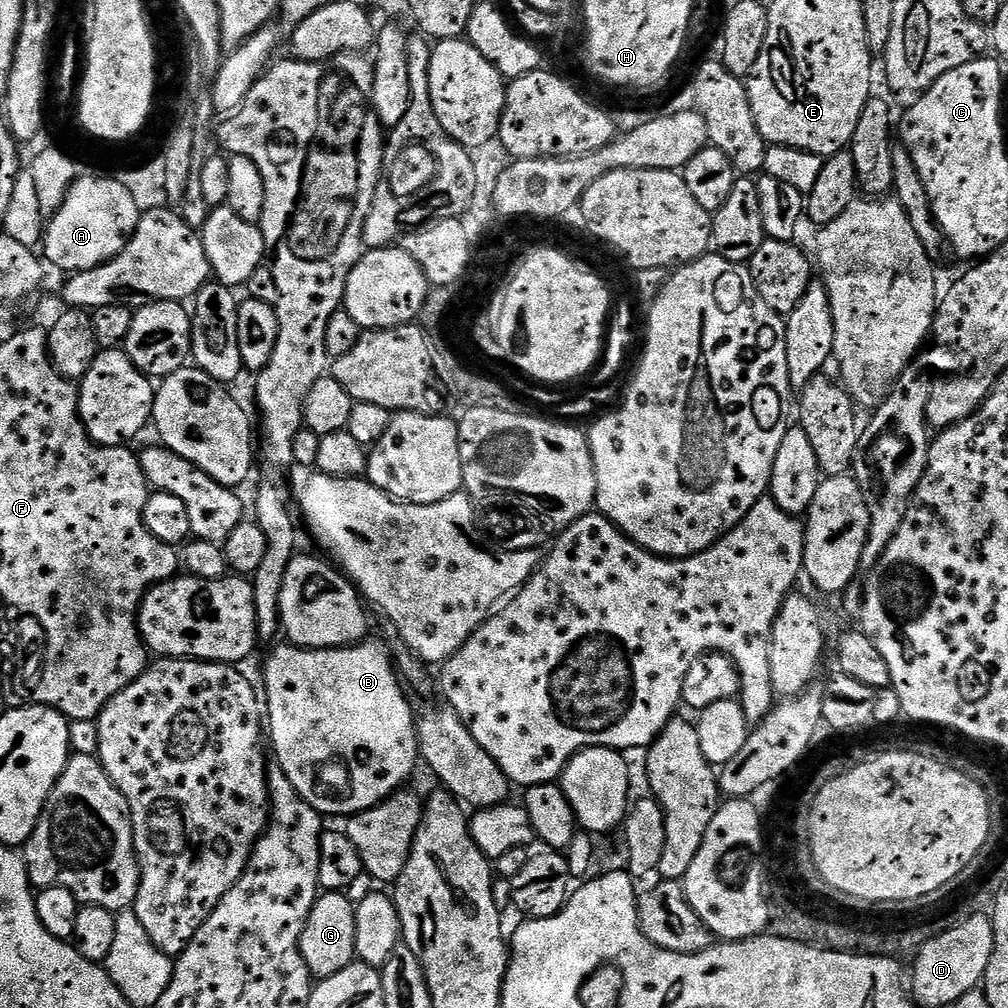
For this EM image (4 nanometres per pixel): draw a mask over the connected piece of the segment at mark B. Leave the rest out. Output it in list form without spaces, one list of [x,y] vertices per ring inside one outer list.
[[[368,638],[359,644],[343,648],[297,648],[294,644],[284,642],[281,643],[281,648],[276,648],[269,654],[268,661],[264,664],[264,688],[262,684],[262,692],[266,697],[266,728],[270,733],[270,748],[271,751],[272,748],[276,751],[275,763],[280,765],[286,778],[290,778],[294,790],[298,790],[302,799],[315,812],[319,812],[325,817],[341,816],[341,818],[347,818],[357,812],[373,808],[375,804],[382,803],[387,796],[407,785],[404,783],[407,782],[408,775],[415,770],[416,760],[418,764],[417,717],[412,717],[412,708],[408,705],[407,698],[404,697],[405,689],[402,687],[402,680],[394,667],[392,653],[382,639],[372,639]]]

